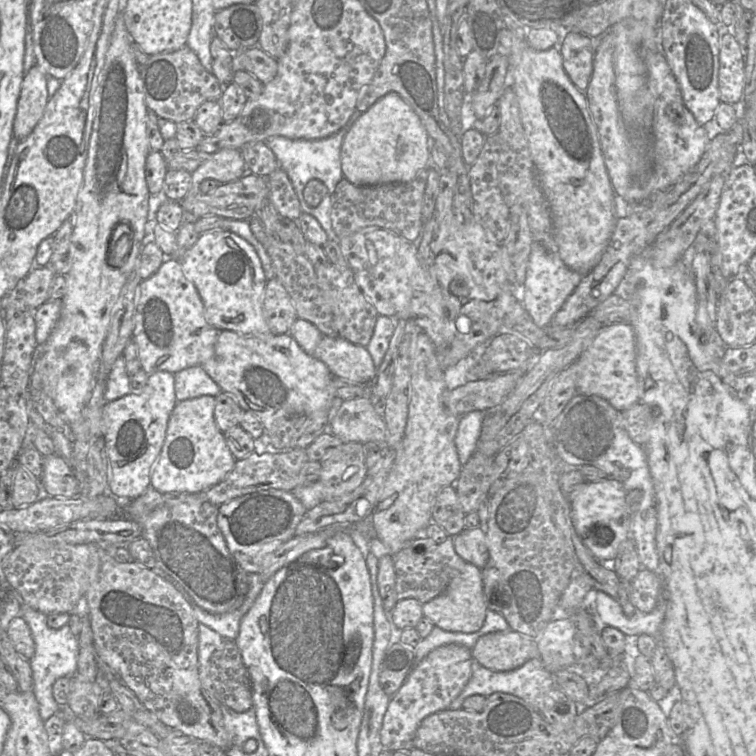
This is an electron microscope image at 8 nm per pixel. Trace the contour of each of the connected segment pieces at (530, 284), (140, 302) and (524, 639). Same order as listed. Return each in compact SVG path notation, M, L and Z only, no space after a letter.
M533 241L526 278L522 287L515 288L519 300L538 327L549 325L568 297L581 282L583 275L568 268L557 252L547 251L539 242Z
M165 257L159 269L139 283L132 340L137 345L141 369L148 375L157 371L174 374L201 365L214 355L218 333L208 323L199 294L184 276L178 258Z
M508 629L481 636L472 648L472 655L492 671L511 671L527 661L540 658L536 638Z

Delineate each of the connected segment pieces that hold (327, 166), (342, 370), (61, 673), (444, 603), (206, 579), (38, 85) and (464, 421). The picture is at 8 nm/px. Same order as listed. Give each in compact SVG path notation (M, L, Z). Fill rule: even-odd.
M356 110L349 118L346 125L336 133L322 139L289 139L283 136L272 136L266 140L267 146L274 153L279 167L288 175L296 192L303 213L312 215L320 223L329 238L335 238L331 222L332 195L336 185L343 178L341 169L341 147L343 139L352 124L358 119L362 112ZM310 180L319 180L327 188L327 194L316 207L310 207L304 198L304 189Z
M322 336L315 356L329 369L333 377L353 384L371 384L376 377L374 361L364 346L336 336Z
M24 603L20 605L19 616L28 624L35 643L35 653L29 660L29 664L32 670L33 693L38 703L39 715L45 722L61 709L53 697L52 686L54 682L62 677L74 676L77 672L79 643L68 624L59 629L52 629L47 625L48 616L46 614Z
M466 563L460 573L454 577L446 589L437 597L422 606L423 616L427 617L434 626L445 631L473 633L483 625L487 605L483 592L481 569L474 564Z
M164 493L164 502L135 520L150 544L156 566L174 578L204 610L222 614L239 608L248 593L248 573L227 547L217 525L219 506L190 493Z
M36 65L24 75L13 123L13 137L25 139L43 116L49 100L48 76Z
M475 410L461 416L455 436L458 457L463 466L477 448L487 412Z

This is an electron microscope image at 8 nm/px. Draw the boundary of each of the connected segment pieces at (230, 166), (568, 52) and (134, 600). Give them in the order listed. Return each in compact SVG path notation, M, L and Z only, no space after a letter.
M224 148L209 154L208 158L191 173L191 186L187 196L200 194L200 183L211 178L220 183L239 179L247 172L241 151L234 148Z
M571 30L561 45L563 69L582 92L585 92L589 85L595 48L596 40L576 30Z
M111 558L102 563L85 598L98 658L106 663L144 706L172 731L206 741L227 751L232 738L224 726L218 704L210 699L199 678L199 622L192 606L175 587L151 569L134 560L120 562Z

